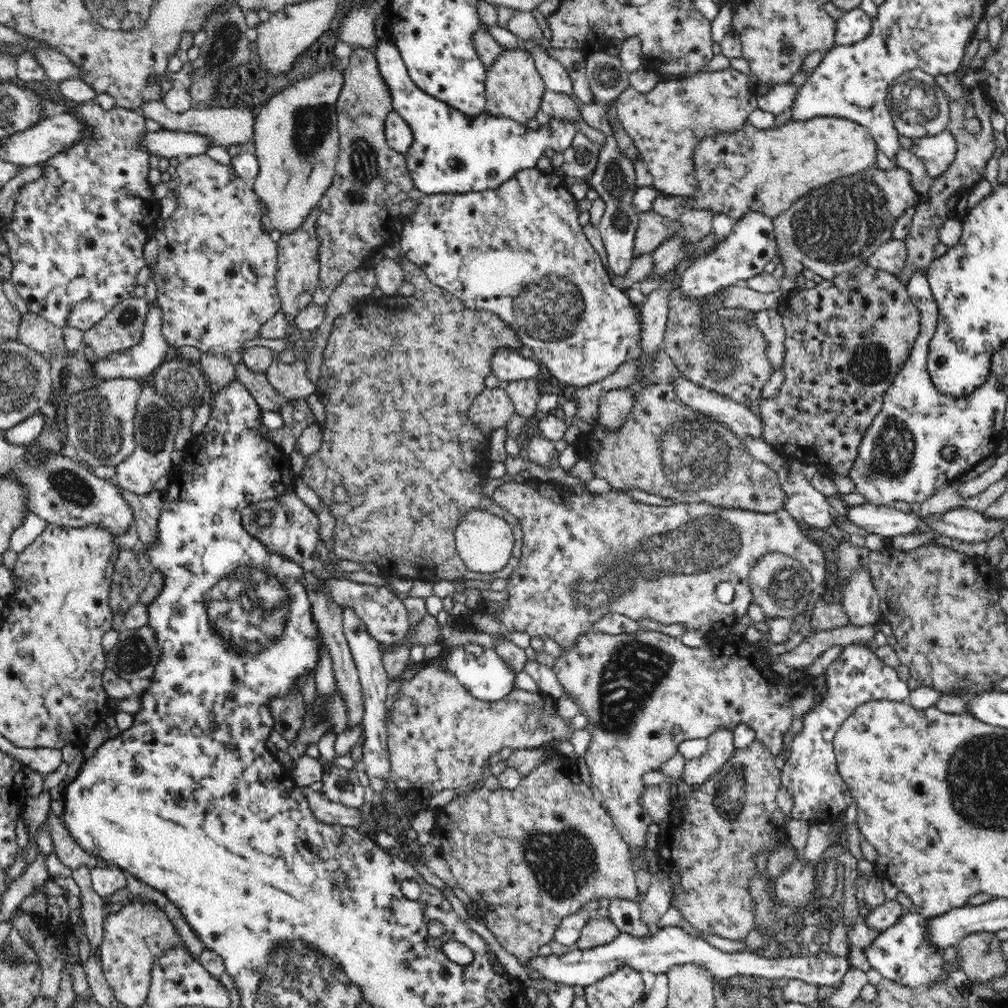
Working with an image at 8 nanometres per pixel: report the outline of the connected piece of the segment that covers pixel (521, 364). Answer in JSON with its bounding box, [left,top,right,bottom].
[491,347,539,382]

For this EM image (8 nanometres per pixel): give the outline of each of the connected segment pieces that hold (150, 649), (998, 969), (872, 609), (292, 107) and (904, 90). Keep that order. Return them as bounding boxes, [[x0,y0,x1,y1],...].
[[105,624,160,681],[956,932,1006,982],[843,571,880,626],[251,62,344,234],[887,69,950,138]]

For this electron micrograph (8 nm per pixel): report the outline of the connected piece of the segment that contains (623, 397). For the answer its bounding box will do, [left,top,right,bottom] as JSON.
[597,388,636,430]

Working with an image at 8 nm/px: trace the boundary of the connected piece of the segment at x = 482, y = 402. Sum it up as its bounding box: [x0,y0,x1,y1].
[468,388,515,438]

